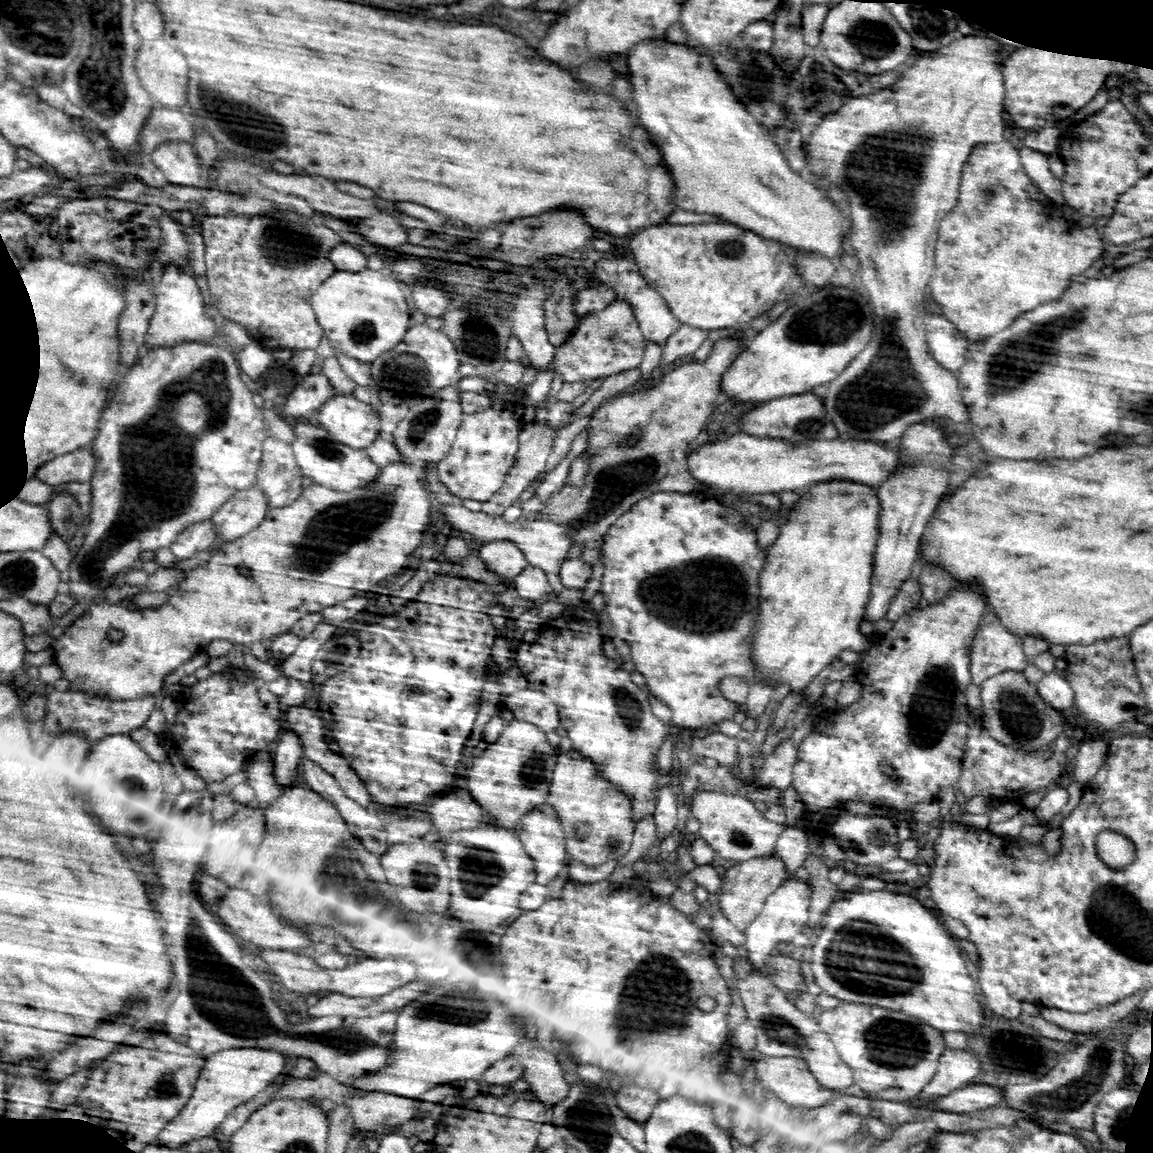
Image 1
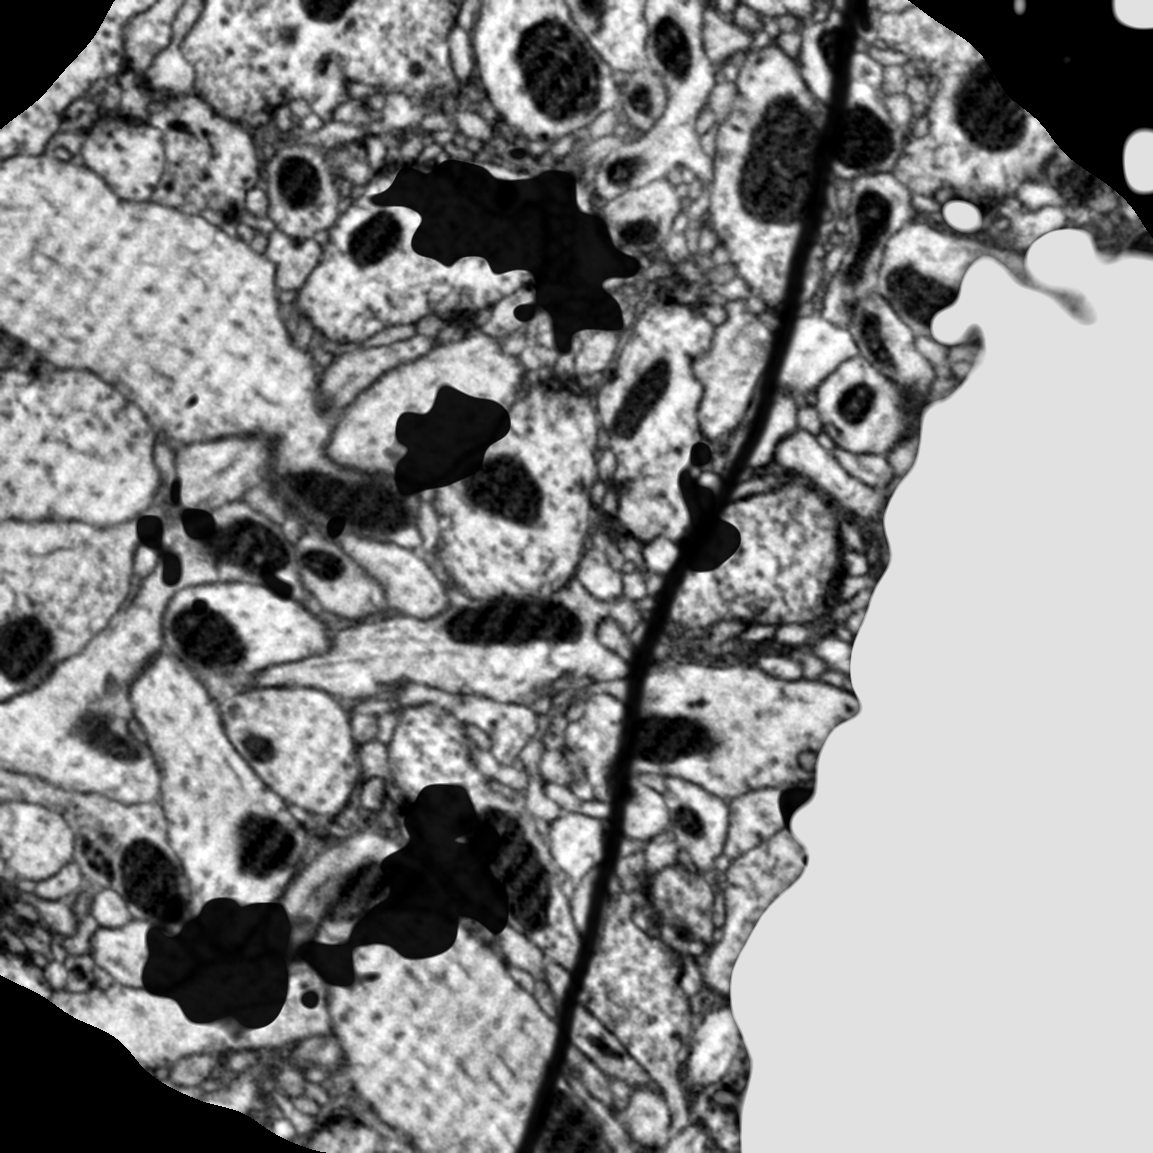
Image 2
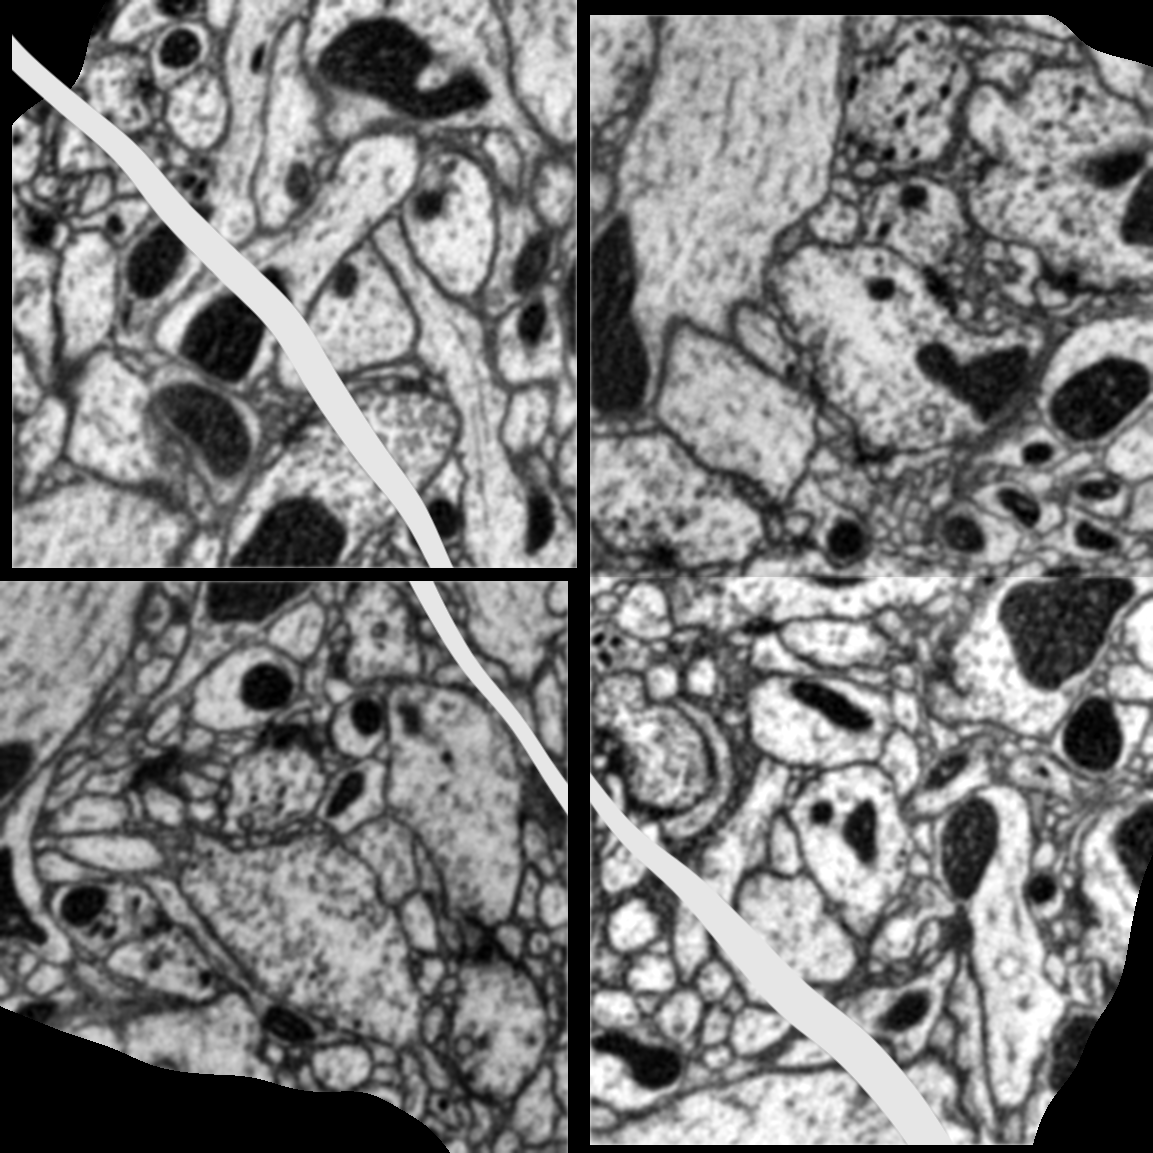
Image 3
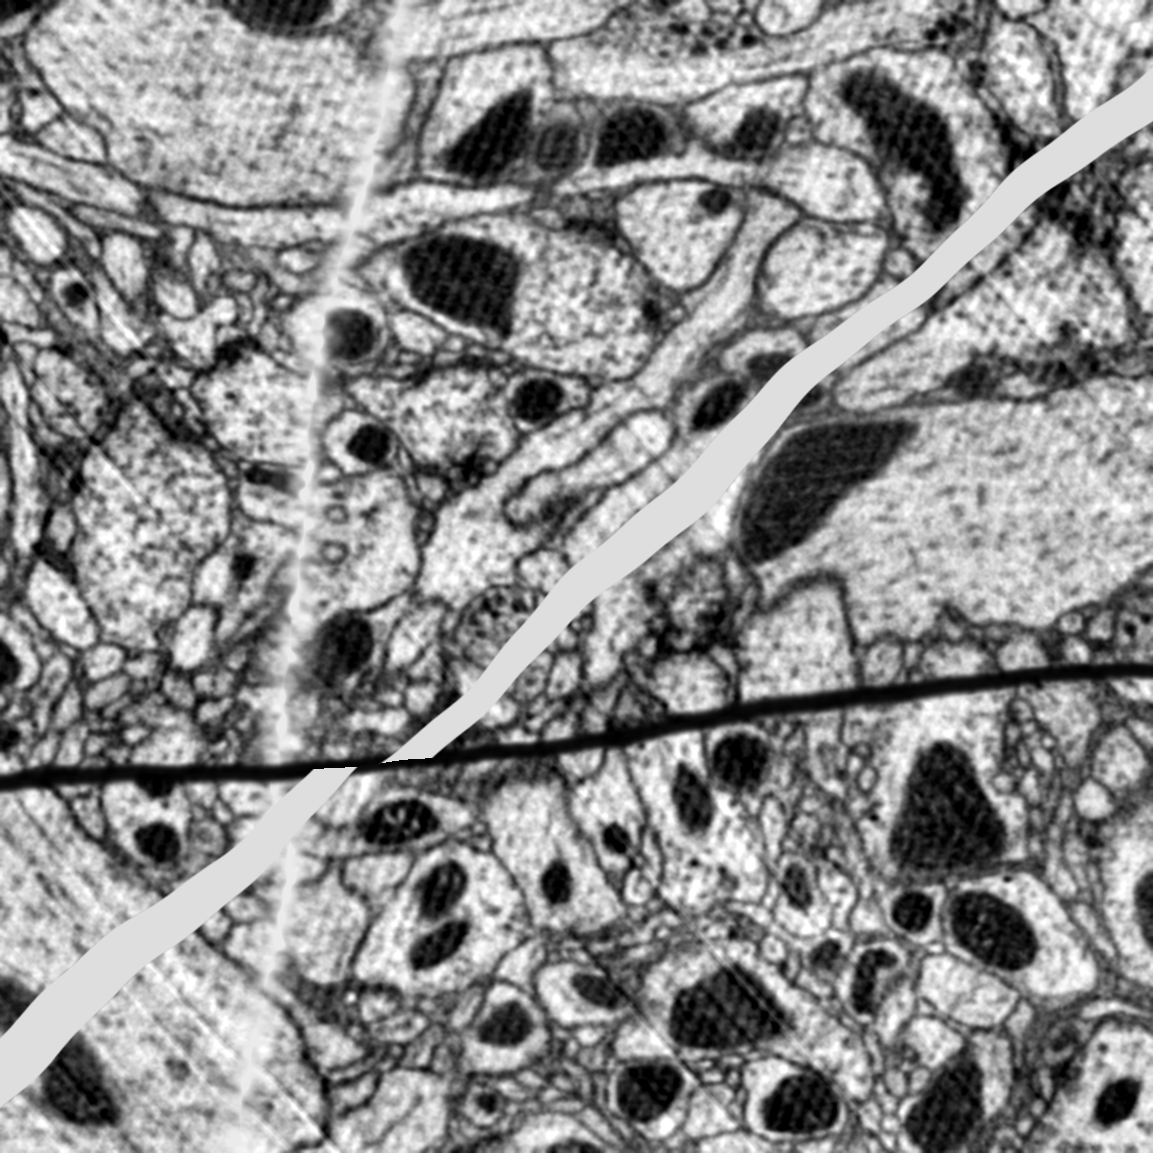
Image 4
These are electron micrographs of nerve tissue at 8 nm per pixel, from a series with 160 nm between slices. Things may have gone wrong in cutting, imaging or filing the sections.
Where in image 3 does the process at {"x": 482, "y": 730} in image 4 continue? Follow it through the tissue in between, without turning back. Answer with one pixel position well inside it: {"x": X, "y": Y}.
{"x": 662, "y": 678}

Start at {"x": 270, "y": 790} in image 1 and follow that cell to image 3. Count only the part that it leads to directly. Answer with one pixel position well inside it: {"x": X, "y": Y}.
{"x": 632, "y": 924}

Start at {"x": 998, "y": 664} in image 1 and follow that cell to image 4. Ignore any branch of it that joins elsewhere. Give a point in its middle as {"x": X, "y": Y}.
{"x": 1024, "y": 662}

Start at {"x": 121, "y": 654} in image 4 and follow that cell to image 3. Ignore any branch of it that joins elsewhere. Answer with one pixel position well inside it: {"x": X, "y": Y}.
{"x": 416, "y": 1089}

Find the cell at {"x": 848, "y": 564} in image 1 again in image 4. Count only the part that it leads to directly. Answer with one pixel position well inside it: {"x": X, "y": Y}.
{"x": 798, "y": 680}

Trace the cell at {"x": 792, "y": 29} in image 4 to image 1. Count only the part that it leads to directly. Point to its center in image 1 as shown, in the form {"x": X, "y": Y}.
{"x": 860, "y": 35}

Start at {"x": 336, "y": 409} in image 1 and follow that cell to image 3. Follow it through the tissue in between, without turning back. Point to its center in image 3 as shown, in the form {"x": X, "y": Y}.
{"x": 357, "y": 729}

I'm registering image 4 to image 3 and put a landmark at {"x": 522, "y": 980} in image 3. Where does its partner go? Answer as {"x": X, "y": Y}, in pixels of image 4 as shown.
{"x": 203, "y": 742}

